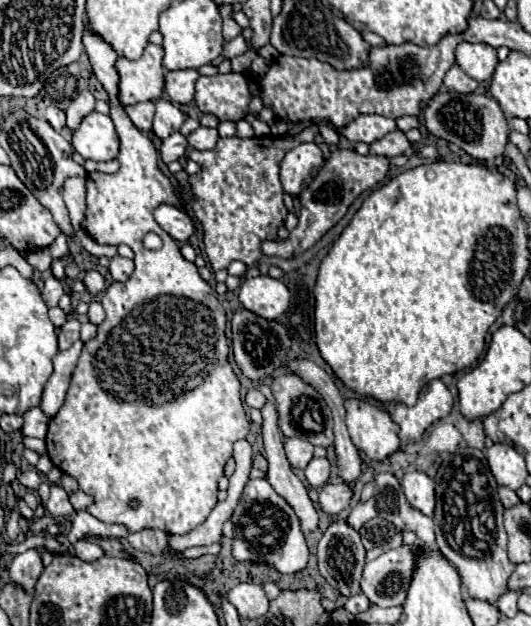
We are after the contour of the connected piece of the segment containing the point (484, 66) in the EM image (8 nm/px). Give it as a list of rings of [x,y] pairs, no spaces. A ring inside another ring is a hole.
[[[464,43],[456,49],[456,63],[476,81],[488,81],[498,63],[496,49],[484,43]]]

